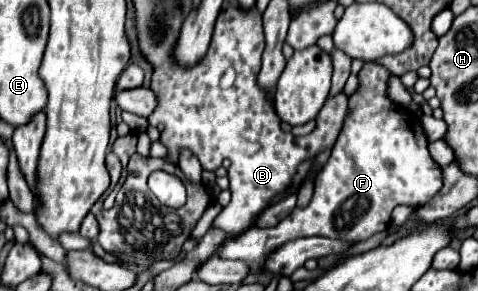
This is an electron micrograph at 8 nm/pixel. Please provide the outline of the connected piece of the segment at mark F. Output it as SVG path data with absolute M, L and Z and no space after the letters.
M363 64L359 86L349 98L349 110L331 156L315 178L313 198L307 208L295 208L273 228L249 228L237 238L229 238L217 250L223 260L245 260L253 272L265 270L269 252L277 246L305 238L327 236L341 240L367 240L389 226L391 210L399 204L427 204L443 184L443 168L429 154L429 140L419 116L393 102L387 94L393 74L381 64Z

